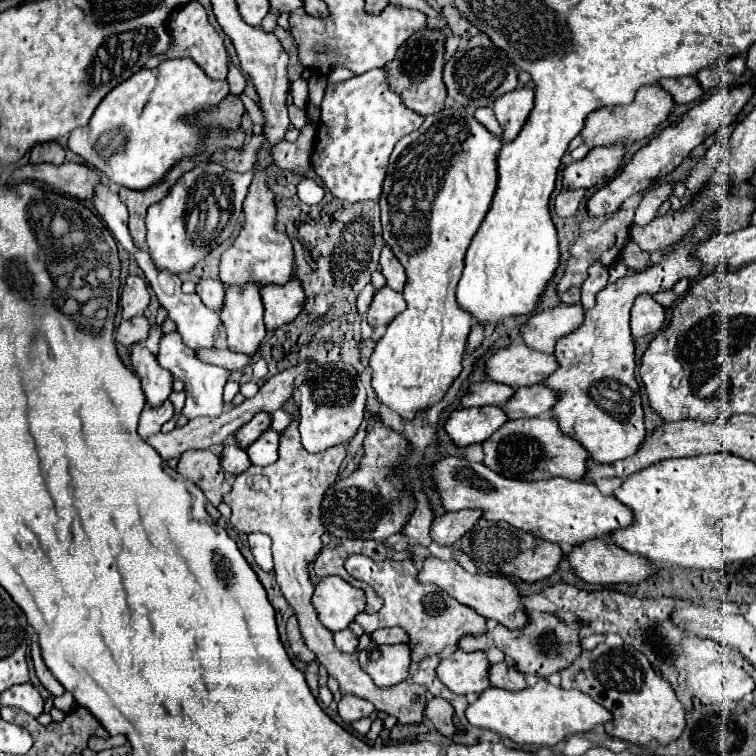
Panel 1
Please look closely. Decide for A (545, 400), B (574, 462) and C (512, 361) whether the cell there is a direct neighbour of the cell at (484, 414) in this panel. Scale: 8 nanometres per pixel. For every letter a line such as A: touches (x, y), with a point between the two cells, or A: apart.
A: touches (506, 413)
B: touches (495, 430)
C: apart

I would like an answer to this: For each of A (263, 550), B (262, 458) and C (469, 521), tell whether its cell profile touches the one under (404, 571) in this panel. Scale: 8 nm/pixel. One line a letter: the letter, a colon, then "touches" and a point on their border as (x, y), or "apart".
A: apart
B: apart
C: apart

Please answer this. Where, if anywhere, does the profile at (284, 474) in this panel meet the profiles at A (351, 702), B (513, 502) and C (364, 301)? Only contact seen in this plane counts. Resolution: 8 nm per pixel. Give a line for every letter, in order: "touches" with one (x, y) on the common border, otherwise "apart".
A: touches (362, 698)
B: apart
C: apart

